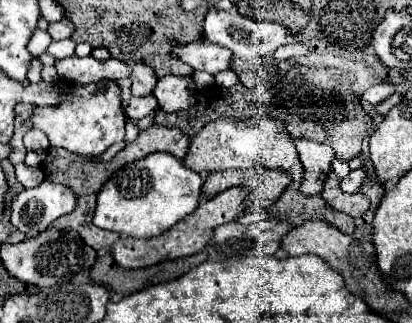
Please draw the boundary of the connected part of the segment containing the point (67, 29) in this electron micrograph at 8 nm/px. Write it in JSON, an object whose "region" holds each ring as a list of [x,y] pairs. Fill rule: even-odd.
{"region":[[[63,18],[63,20],[59,20],[59,22],[49,24],[49,30],[47,30],[47,32],[51,34],[53,40],[71,38],[71,34],[73,34],[73,22],[69,22],[67,18]]]}

